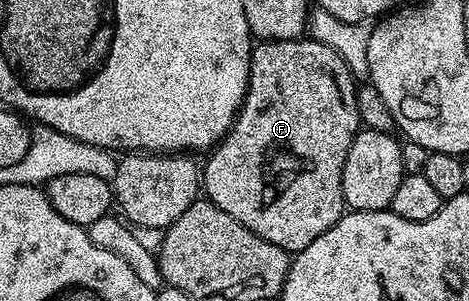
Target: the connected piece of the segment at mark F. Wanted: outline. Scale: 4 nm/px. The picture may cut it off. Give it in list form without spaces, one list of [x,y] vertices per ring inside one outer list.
[[[312,39],[299,41],[263,41],[252,46],[249,55],[249,86],[245,88],[245,102],[241,104],[241,110],[233,120],[233,126],[229,128],[222,141],[214,145],[209,157],[203,161],[203,193],[215,207],[227,211],[235,223],[243,223],[247,231],[259,235],[259,239],[267,239],[267,243],[275,243],[275,247],[283,247],[290,255],[296,255],[303,247],[315,243],[323,231],[327,231],[340,217],[344,217],[347,206],[343,199],[343,163],[347,159],[347,151],[351,151],[351,143],[355,135],[362,128],[359,119],[359,107],[357,106],[357,90],[353,73],[331,51],[331,47],[323,47],[323,43]]]

